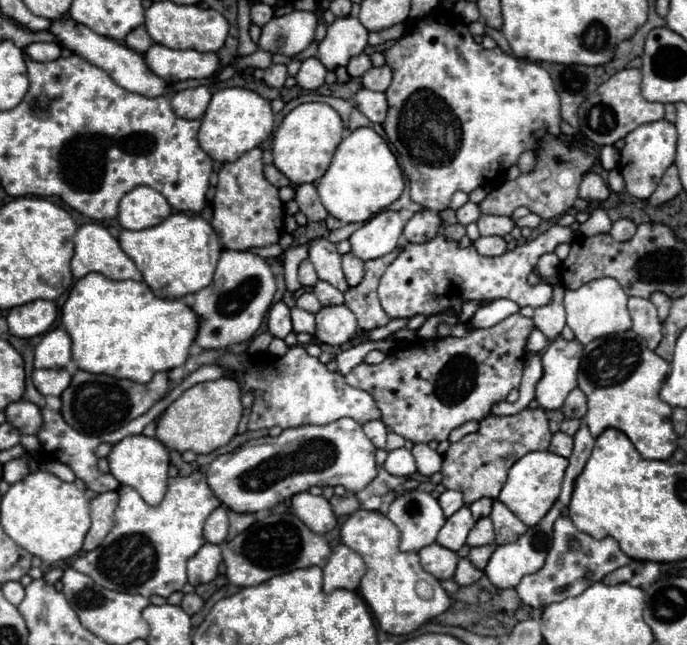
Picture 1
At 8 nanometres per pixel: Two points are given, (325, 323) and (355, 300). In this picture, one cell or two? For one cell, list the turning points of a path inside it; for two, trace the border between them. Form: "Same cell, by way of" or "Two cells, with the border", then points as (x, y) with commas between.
Two cells, with the border (344, 305), (346, 305), (355, 314), (357, 325), (359, 326), (360, 332)

